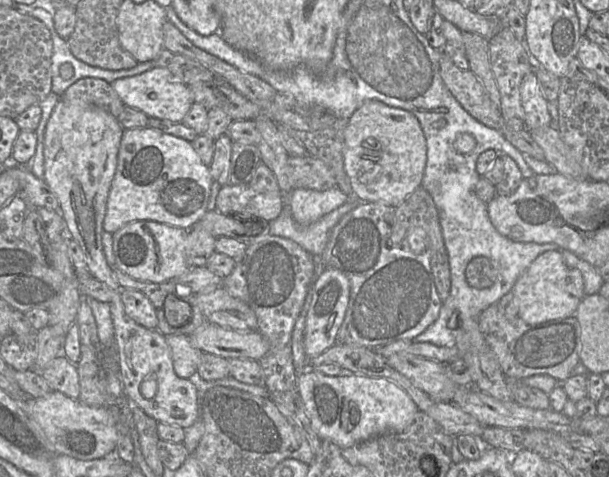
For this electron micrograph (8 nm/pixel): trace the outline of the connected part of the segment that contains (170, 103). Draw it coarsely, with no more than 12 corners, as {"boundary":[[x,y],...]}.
{"boundary":[[163,67],[117,79],[125,106],[182,122],[189,86]]}

